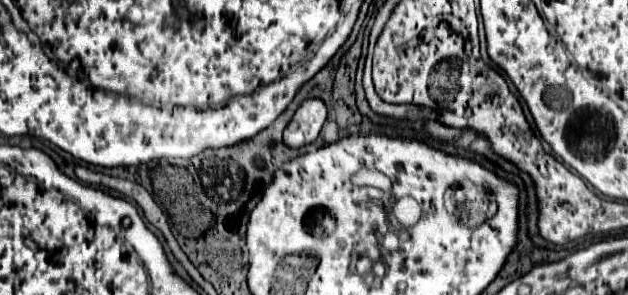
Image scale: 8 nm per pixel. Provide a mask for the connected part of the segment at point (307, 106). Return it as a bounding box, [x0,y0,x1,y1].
[283,99,327,149]

